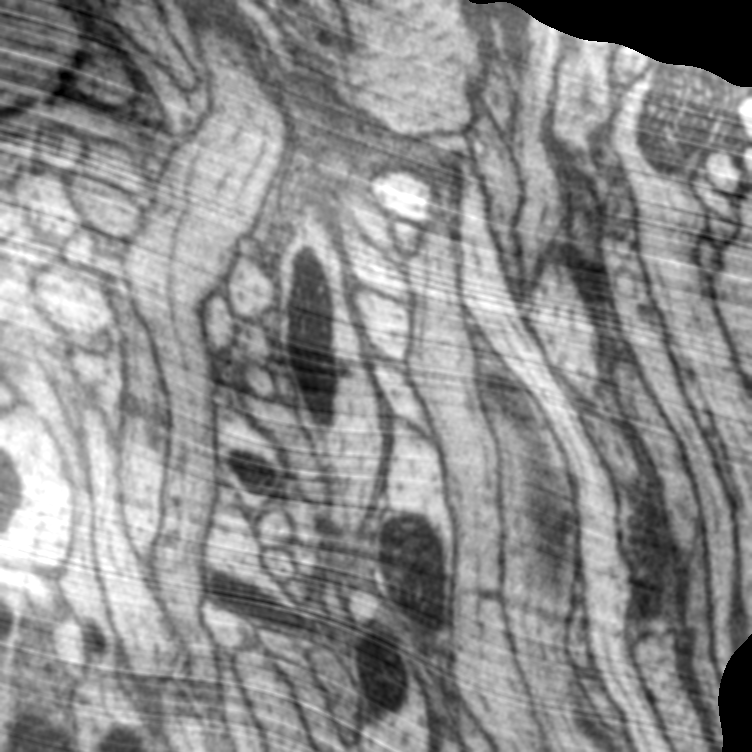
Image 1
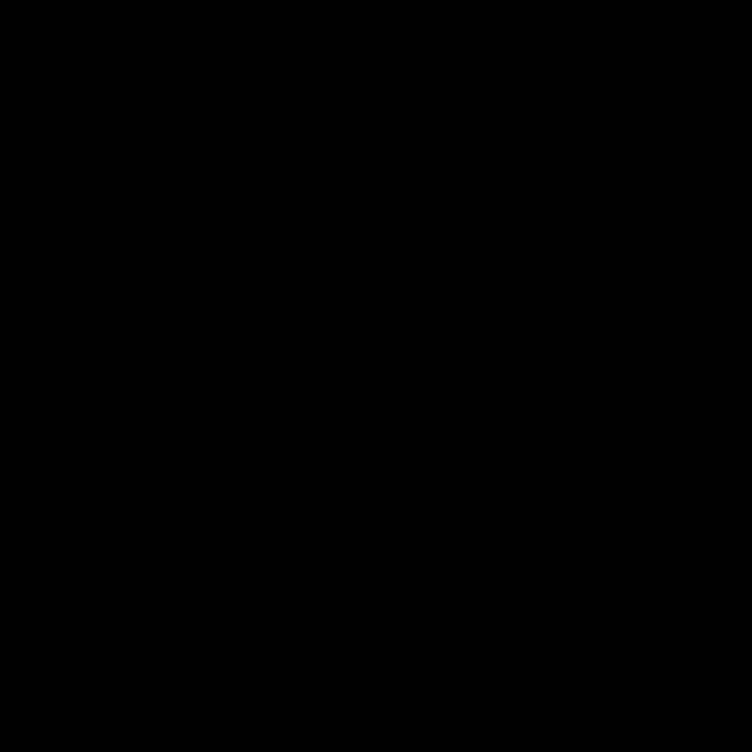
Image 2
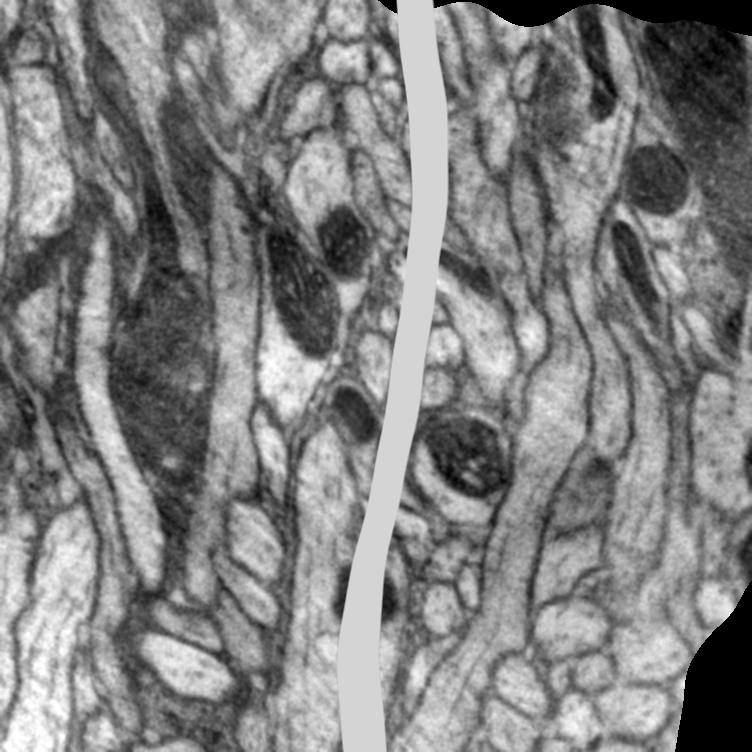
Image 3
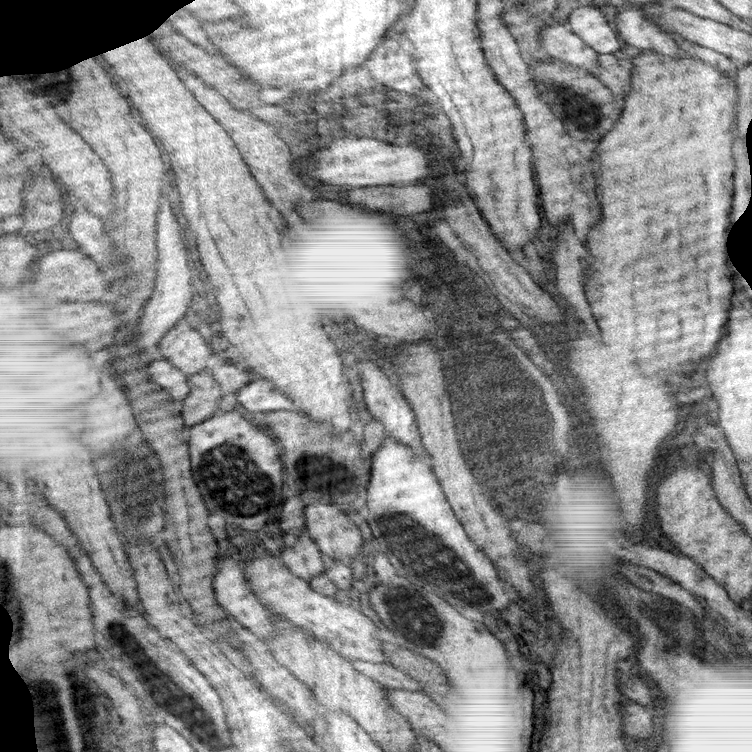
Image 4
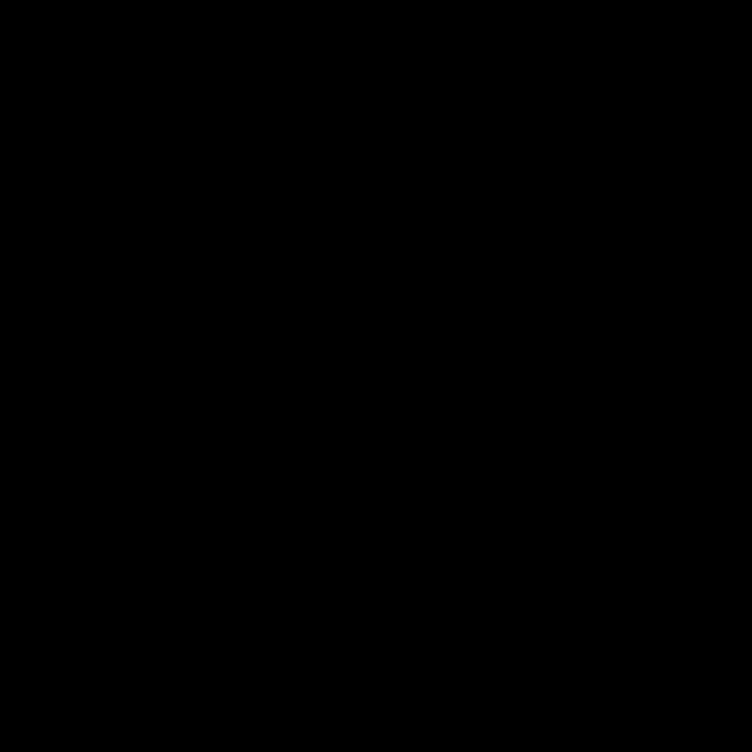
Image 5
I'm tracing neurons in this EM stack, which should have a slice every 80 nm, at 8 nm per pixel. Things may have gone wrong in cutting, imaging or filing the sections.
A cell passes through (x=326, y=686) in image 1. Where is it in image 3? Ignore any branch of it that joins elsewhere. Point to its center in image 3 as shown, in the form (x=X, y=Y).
(x=370, y=200)

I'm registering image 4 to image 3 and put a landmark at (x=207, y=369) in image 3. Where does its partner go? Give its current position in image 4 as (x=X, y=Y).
(x=469, y=446)

